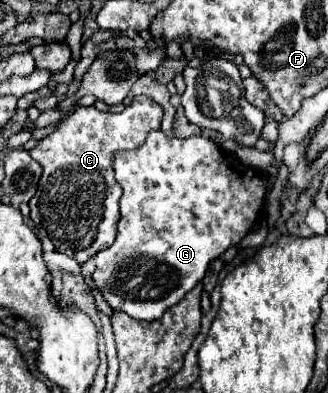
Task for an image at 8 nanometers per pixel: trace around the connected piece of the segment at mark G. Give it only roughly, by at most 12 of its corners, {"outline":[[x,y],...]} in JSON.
{"outline":[[205,136],[119,152],[93,282],[157,320],[253,230],[267,180]]}

